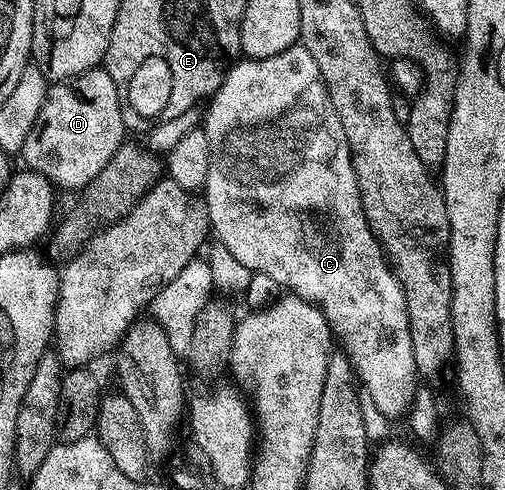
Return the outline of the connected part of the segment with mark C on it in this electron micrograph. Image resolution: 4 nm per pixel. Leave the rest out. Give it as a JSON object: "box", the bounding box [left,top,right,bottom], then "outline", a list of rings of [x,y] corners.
{"box":[201,44,421,420],"outline":[[[301,44],[285,48],[277,56],[268,58],[248,58],[236,61],[227,71],[221,88],[212,94],[206,103],[207,115],[201,122],[201,129],[209,140],[209,176],[205,187],[205,201],[214,237],[229,252],[234,259],[239,260],[252,274],[264,274],[277,280],[277,284],[284,291],[312,302],[322,310],[325,320],[331,325],[332,335],[343,337],[345,352],[355,369],[359,385],[365,391],[366,397],[371,398],[377,408],[390,420],[402,419],[411,407],[411,400],[415,395],[421,379],[415,371],[413,360],[413,336],[409,332],[409,312],[405,308],[405,292],[391,271],[387,263],[387,256],[383,253],[375,234],[369,228],[369,220],[365,216],[365,208],[361,204],[361,192],[357,184],[357,172],[351,159],[349,140],[345,140],[345,132],[341,128],[341,120],[337,116],[337,108],[333,108],[333,100],[329,100],[329,92],[325,88],[325,80],[321,80],[321,68],[317,68],[317,60],[309,56],[309,52]]]}

